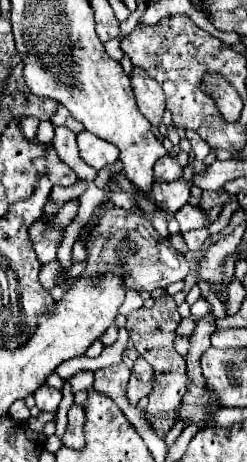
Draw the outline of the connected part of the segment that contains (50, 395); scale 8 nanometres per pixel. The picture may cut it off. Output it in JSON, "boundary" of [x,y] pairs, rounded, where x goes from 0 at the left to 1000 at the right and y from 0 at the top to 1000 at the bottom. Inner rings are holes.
{"boundary":[[[178,831],[178,835],[162,835],[162,844],[146,844],[138,861],[146,861],[146,883],[154,887],[170,887],[170,892],[227,892],[235,874],[251,866],[251,848]]]}

